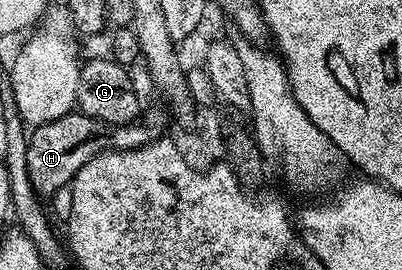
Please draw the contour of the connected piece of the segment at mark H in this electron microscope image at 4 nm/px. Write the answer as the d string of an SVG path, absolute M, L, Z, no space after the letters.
M148 107L140 118L130 124L111 127L109 124L88 117L79 110L70 111L62 118L35 127L29 133L26 142L26 169L28 178L32 178L32 186L39 197L54 196L65 189L73 181L74 175L80 171L92 158L107 150L132 150L143 148L144 145L159 139L166 128L167 113L158 108Z

